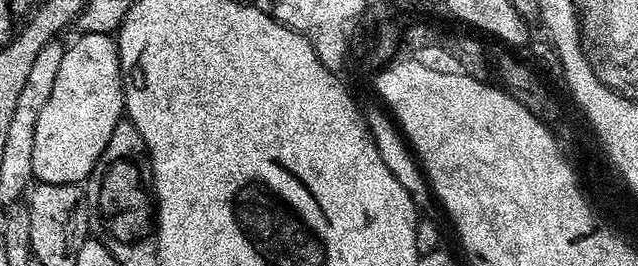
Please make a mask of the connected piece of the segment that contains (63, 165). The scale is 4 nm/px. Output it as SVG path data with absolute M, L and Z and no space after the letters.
M110 33L79 35L63 50L53 91L41 107L37 131L33 131L32 178L44 185L86 182L124 113L123 68L116 38Z

